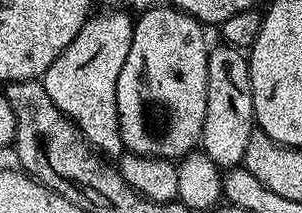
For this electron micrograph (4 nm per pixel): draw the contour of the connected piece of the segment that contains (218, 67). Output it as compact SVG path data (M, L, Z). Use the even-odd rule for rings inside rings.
M224 44L217 46L217 48L212 47L207 55L206 116L201 150L205 154L209 154L209 158L213 158L213 162L219 169L226 170L238 168L243 164L251 137L256 135L257 125L255 123L255 111L253 110L250 63L246 55L237 48Z

